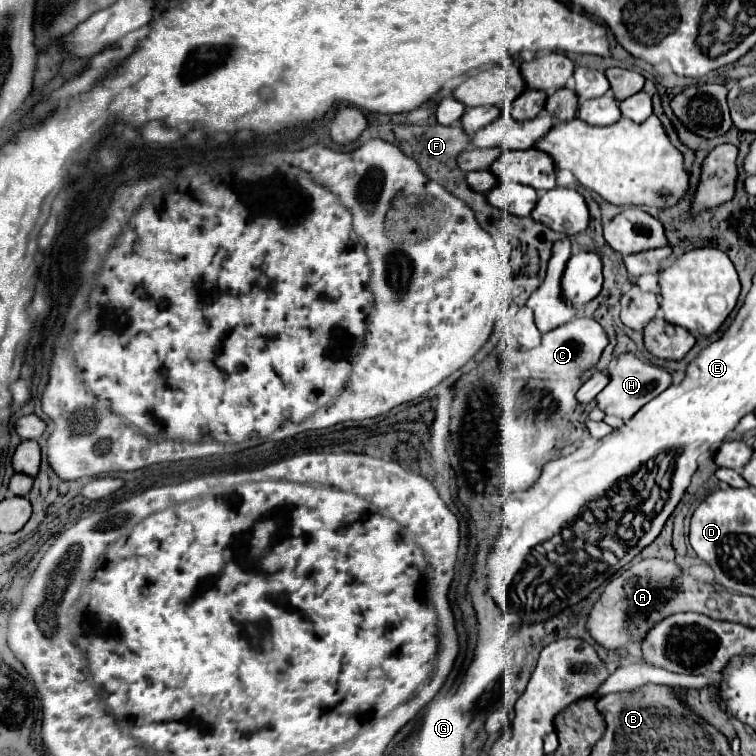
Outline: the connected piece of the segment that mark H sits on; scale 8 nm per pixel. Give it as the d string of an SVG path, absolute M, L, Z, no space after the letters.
M633 352L619 354L613 362L609 362L609 366L603 372L607 372L609 384L595 396L595 404L605 414L619 416L623 420L631 418L643 404L653 400L657 394L661 394L663 388L667 388L671 384L671 376L669 376L667 370L641 362Z

